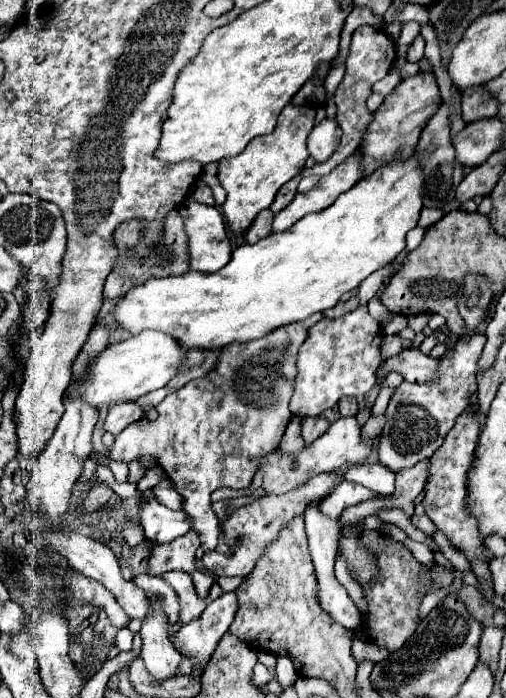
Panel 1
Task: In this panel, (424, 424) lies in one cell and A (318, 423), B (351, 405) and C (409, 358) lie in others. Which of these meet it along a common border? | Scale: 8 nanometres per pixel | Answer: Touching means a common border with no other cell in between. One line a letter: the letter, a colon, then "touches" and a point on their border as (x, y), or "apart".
A: apart
B: apart
C: touches (427, 382)

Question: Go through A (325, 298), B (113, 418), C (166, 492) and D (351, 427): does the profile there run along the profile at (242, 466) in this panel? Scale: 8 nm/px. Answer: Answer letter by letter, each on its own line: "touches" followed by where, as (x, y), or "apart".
A: touches (271, 330)
B: touches (129, 424)
C: touches (176, 489)
D: touches (266, 455)

